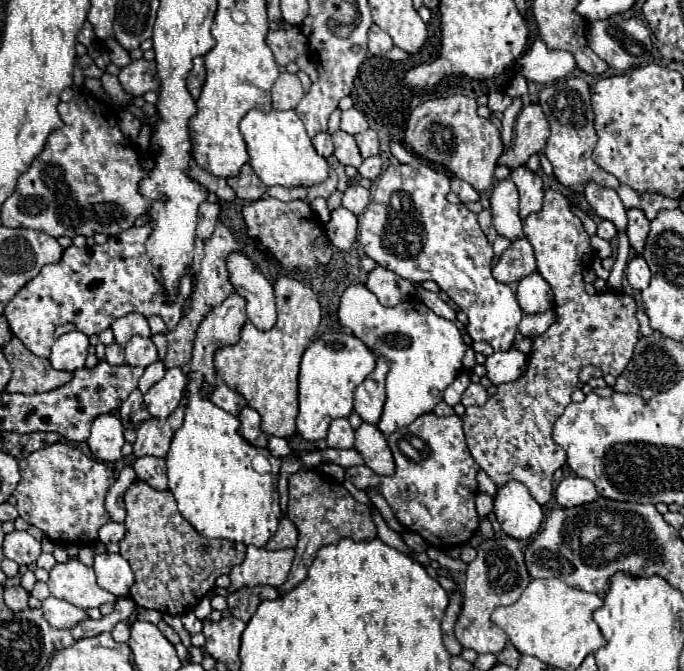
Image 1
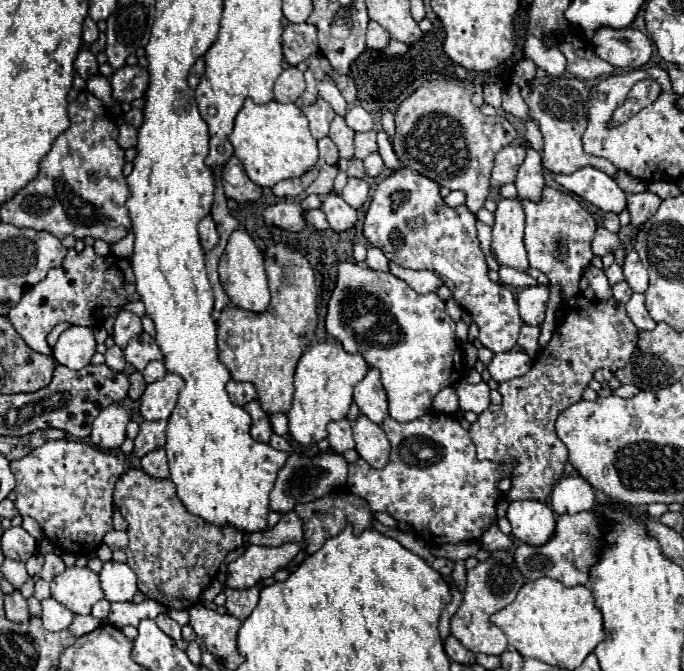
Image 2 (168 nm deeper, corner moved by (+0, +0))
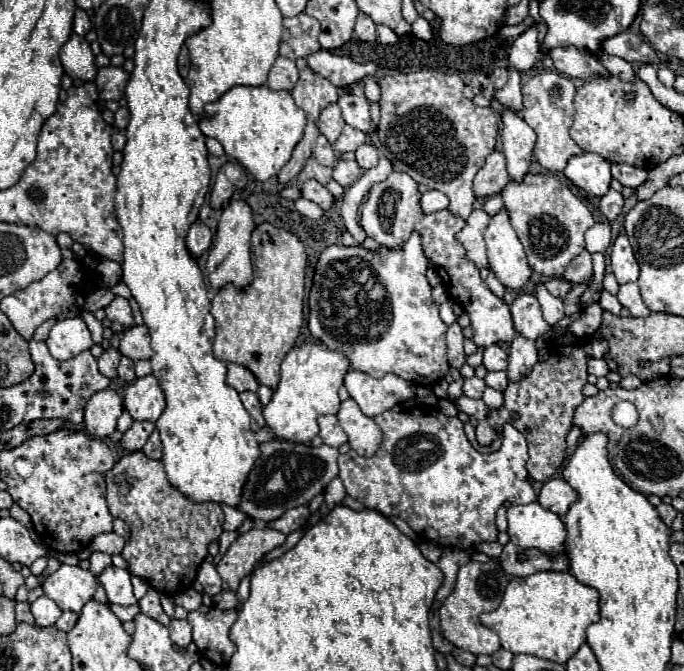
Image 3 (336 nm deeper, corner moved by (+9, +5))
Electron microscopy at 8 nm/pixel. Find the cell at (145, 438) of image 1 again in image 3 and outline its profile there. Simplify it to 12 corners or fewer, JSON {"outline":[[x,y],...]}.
{"outline":[[134,421],[122,435],[120,445],[126,451],[144,447],[154,423]]}

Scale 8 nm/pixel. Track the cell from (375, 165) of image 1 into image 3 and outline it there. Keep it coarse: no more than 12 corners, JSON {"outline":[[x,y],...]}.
{"outline":[[364,143],[356,151],[362,169],[378,165],[378,149]]}

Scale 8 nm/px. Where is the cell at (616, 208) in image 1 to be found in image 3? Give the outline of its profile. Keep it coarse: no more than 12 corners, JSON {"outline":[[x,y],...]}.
{"outline":[[570,157],[564,175],[590,195],[610,189],[610,161]]}

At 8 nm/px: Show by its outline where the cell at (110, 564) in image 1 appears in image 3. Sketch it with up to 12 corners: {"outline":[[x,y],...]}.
{"outline":[[106,567],[98,581],[114,605],[138,605],[130,573]]}

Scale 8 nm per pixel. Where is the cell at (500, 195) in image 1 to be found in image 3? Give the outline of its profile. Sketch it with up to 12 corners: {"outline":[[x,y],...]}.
{"outline":[[506,209],[484,233],[490,269],[520,291],[532,277]]}

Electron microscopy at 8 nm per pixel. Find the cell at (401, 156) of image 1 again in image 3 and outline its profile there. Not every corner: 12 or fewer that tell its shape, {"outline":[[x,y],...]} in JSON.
{"outline":[[374,77],[362,79],[364,93],[370,101],[380,99],[380,87]]}

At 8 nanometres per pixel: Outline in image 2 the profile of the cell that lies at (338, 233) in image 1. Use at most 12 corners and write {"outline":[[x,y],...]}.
{"outline":[[337,194],[321,210],[333,232],[355,226],[357,212]]}

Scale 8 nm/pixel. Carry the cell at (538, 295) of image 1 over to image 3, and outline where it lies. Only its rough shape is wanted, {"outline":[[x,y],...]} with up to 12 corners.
{"outline":[[520,293],[510,305],[514,329],[536,341],[548,333],[540,303]]}

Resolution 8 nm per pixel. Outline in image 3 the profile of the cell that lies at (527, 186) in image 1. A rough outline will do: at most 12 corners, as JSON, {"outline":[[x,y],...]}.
{"outline":[[502,109],[502,153],[514,181],[532,163],[534,129]]}

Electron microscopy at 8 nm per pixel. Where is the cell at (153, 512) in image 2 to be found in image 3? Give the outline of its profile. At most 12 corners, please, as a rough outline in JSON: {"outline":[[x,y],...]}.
{"outline":[[124,455],[106,501],[132,533],[132,575],[162,595],[196,579],[224,513]]}

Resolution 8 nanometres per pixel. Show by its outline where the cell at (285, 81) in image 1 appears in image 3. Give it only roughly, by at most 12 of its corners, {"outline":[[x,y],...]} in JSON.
{"outline":[[278,57],[268,73],[270,89],[290,91],[298,81],[292,59]]}

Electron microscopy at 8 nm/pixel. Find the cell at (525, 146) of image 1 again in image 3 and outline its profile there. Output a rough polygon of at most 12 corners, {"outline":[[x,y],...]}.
{"outline":[[492,151],[474,177],[474,195],[492,197],[510,181],[502,151]]}

